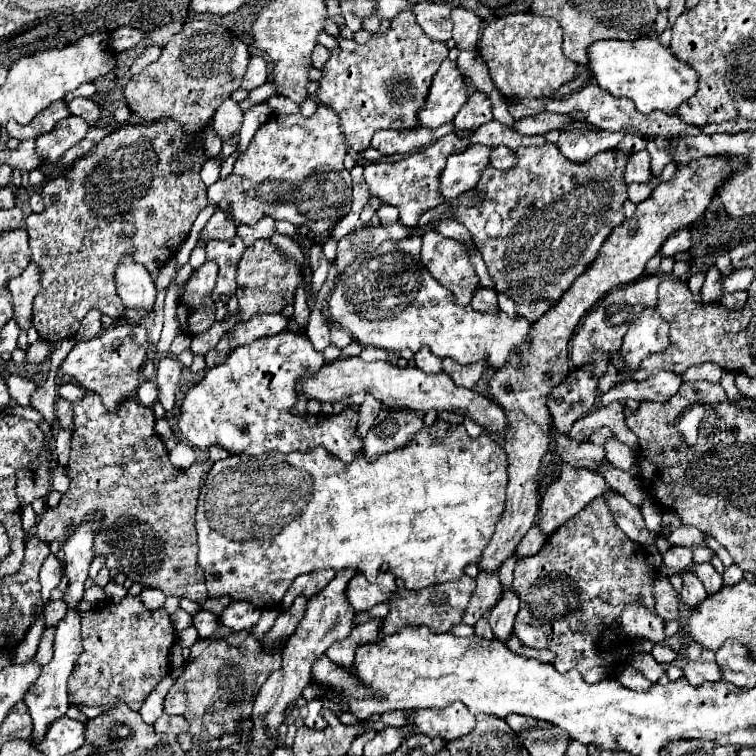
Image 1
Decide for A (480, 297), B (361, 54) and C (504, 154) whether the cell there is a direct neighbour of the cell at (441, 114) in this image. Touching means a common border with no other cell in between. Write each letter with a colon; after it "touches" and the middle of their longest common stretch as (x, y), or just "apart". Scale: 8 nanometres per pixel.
A: apart
B: touches (428, 91)
C: apart

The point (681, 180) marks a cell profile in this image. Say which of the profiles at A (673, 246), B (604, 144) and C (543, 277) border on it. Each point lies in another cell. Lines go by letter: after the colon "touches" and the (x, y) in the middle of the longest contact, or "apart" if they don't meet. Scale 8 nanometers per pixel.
A: touches (673, 233)
B: apart
C: touches (590, 264)

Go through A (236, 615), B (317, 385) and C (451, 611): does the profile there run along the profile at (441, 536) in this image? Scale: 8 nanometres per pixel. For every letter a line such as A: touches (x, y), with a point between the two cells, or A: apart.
A: touches (249, 602)
B: touches (493, 434)
C: touches (429, 585)

